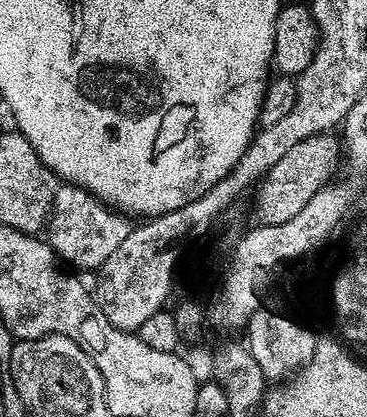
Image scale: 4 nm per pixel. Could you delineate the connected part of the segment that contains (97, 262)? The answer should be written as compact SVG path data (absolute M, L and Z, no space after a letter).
M61 183L58 184L57 193L54 195L52 212L47 222L47 243L62 262L70 261L81 269L97 271L107 259L107 255L112 255L115 247L119 247L123 239L127 239L131 228L129 221L130 218L126 214L114 211L86 189Z

